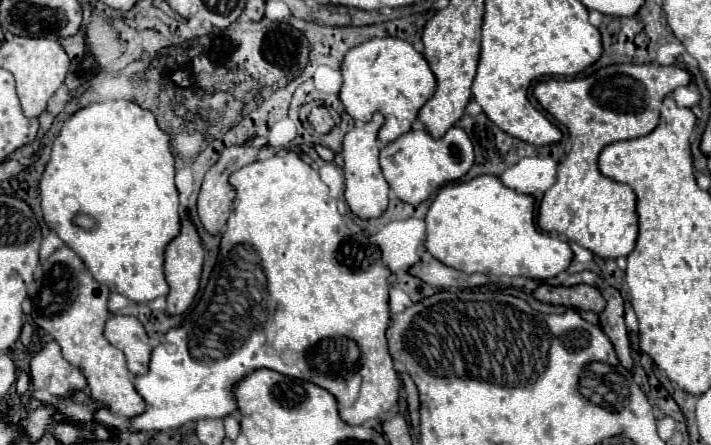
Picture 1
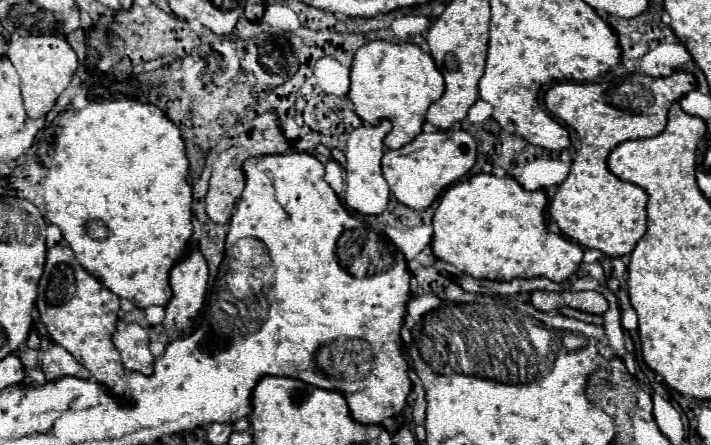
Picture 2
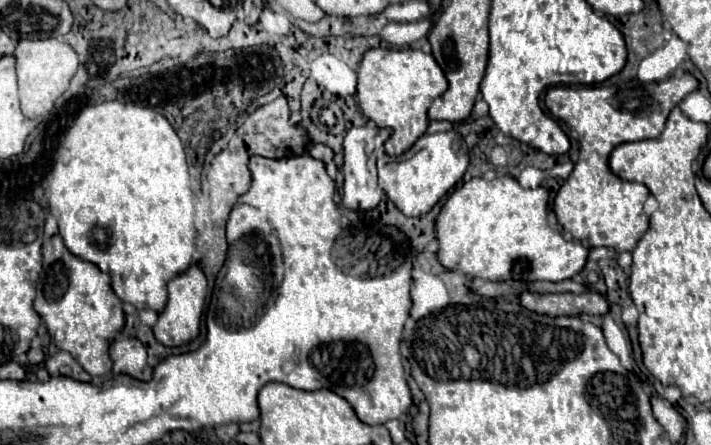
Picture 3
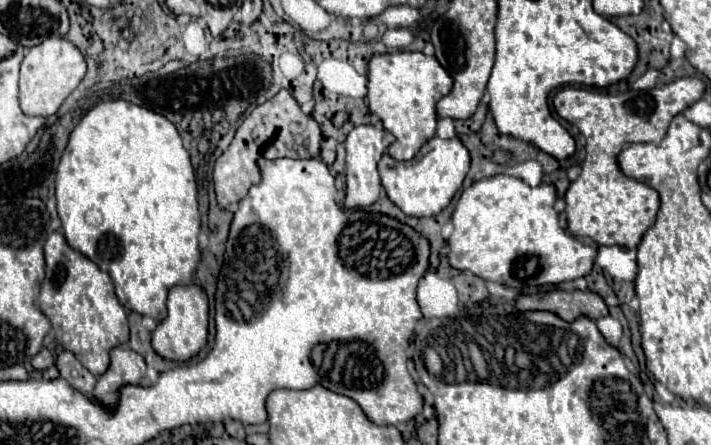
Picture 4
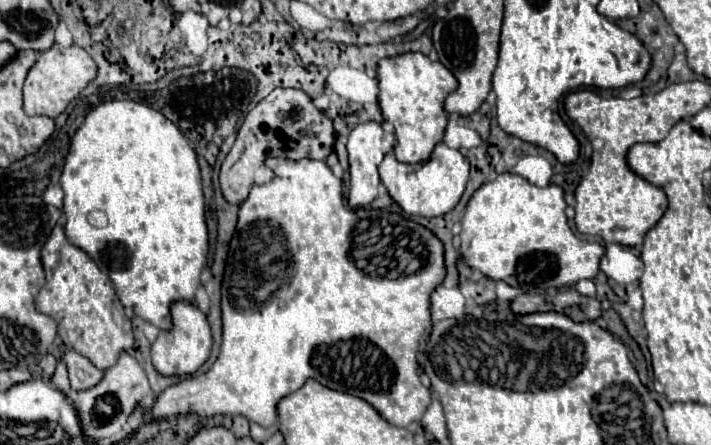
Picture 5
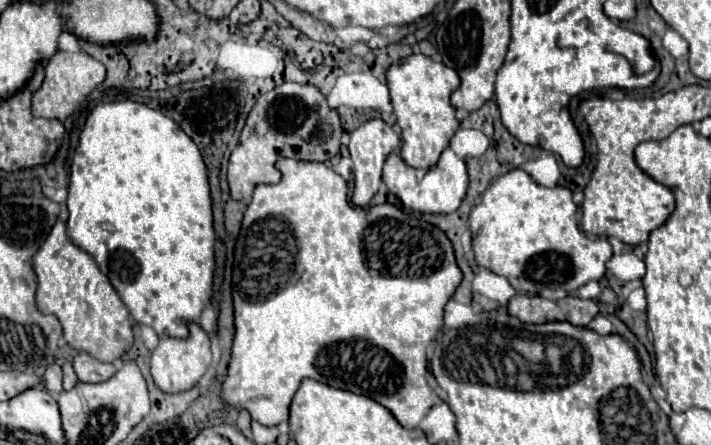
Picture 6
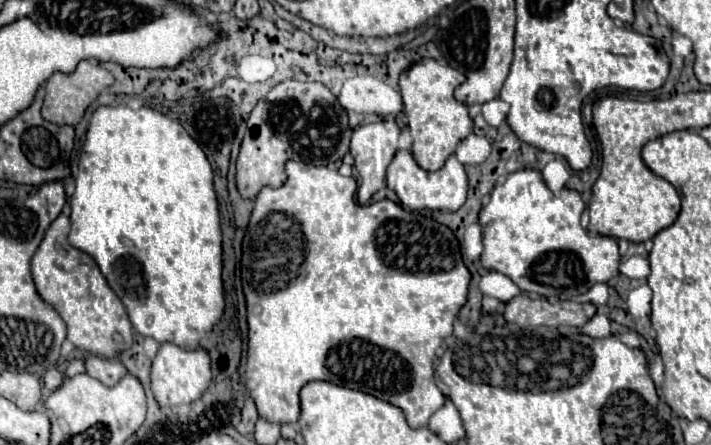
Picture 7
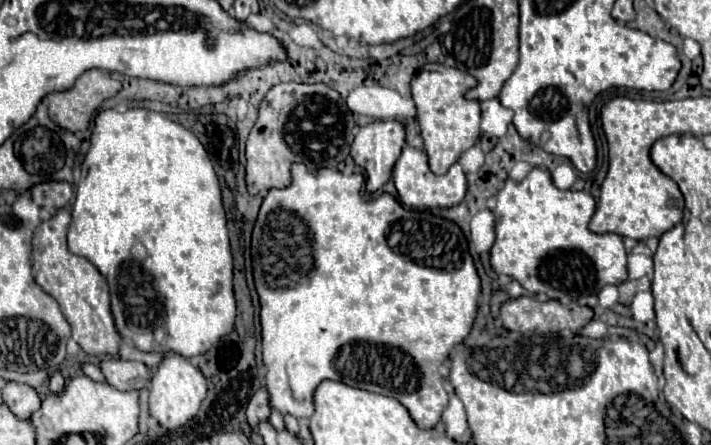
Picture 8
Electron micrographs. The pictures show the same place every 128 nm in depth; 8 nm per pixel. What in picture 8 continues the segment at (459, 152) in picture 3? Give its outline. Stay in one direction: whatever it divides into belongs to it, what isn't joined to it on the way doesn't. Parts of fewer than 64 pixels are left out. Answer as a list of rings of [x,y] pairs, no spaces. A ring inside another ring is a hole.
[[[410,146],[402,150],[402,156],[398,158],[398,164],[394,166],[394,184],[396,184],[402,204],[410,208],[434,208],[434,206],[448,208],[448,206],[460,204],[466,194],[466,176],[458,162],[444,176],[438,176],[428,168],[426,152],[420,148],[410,148]]]

